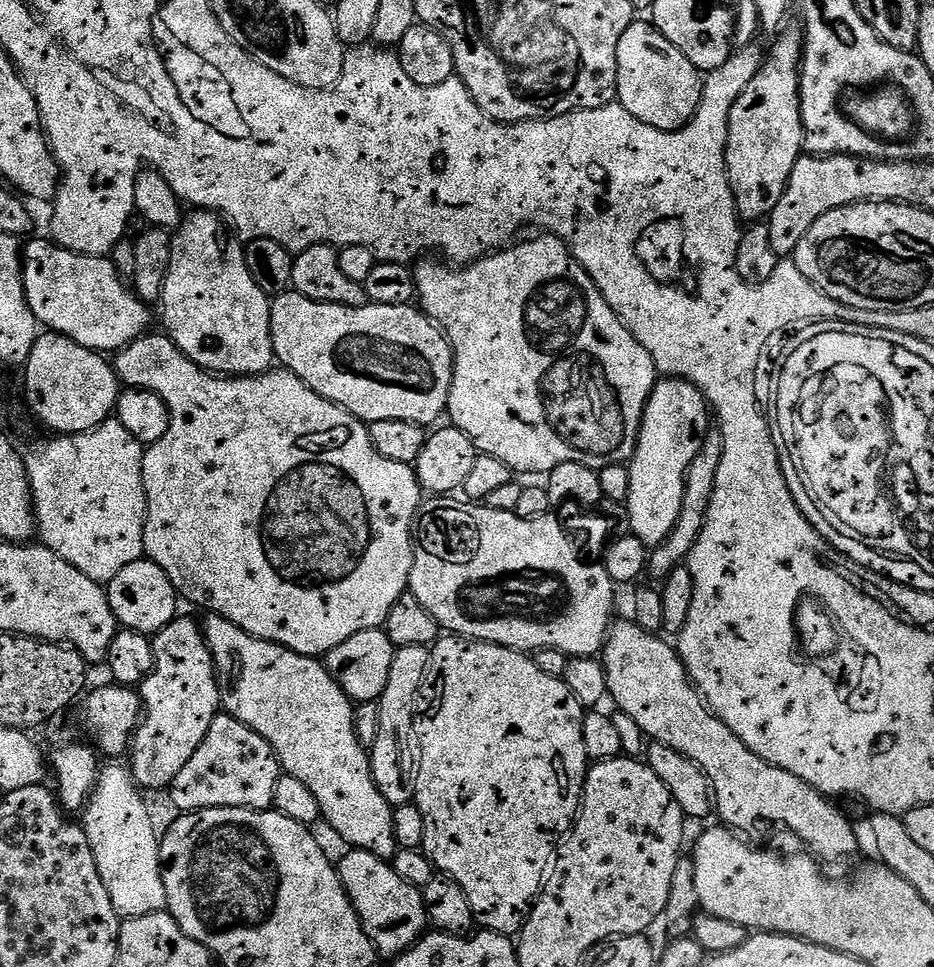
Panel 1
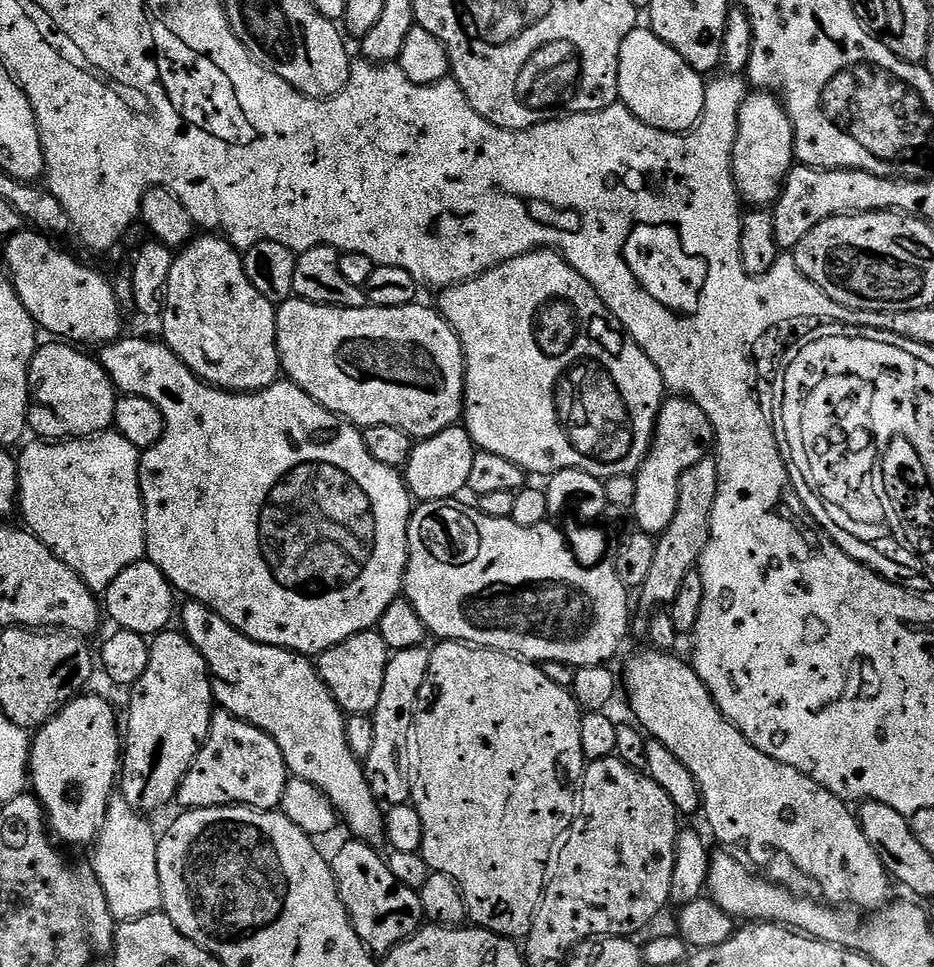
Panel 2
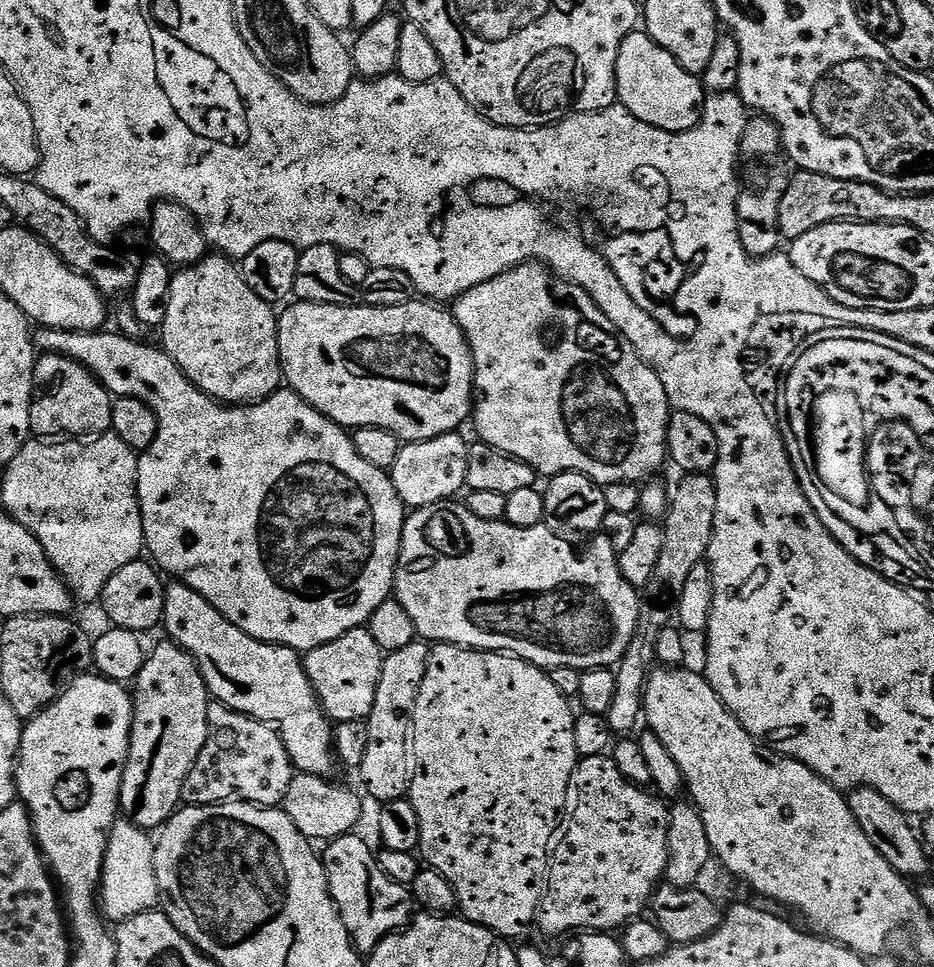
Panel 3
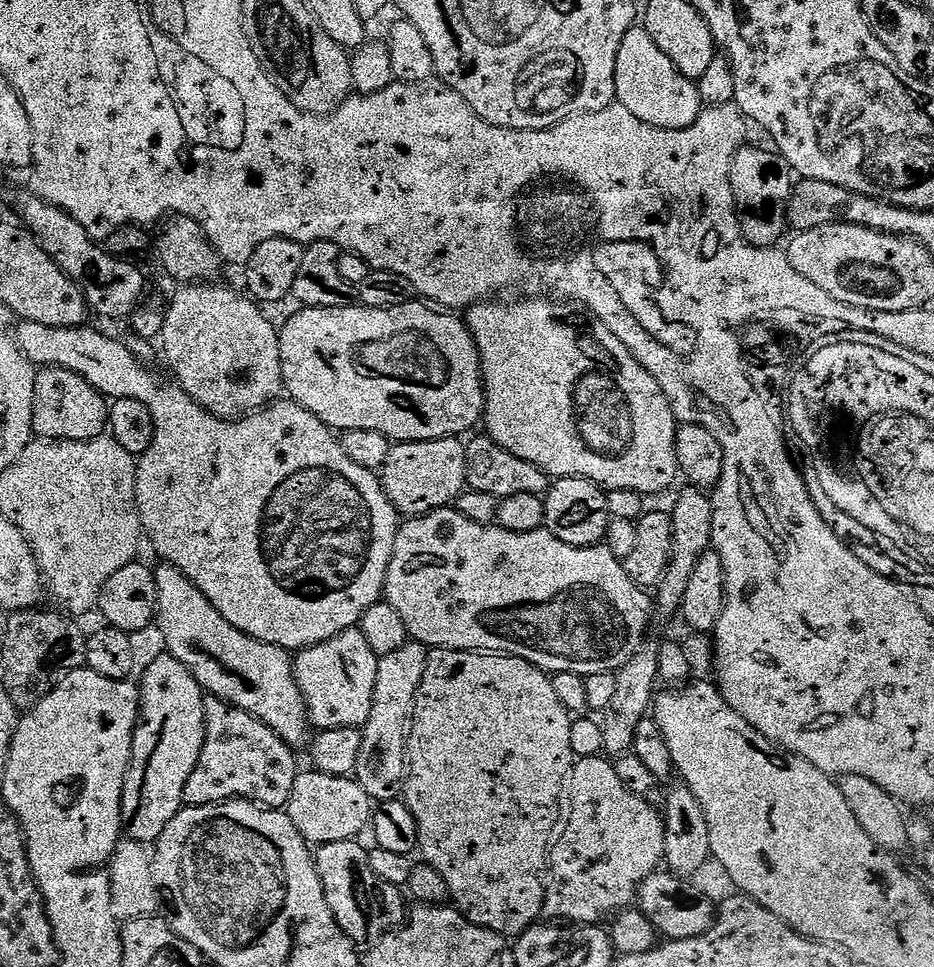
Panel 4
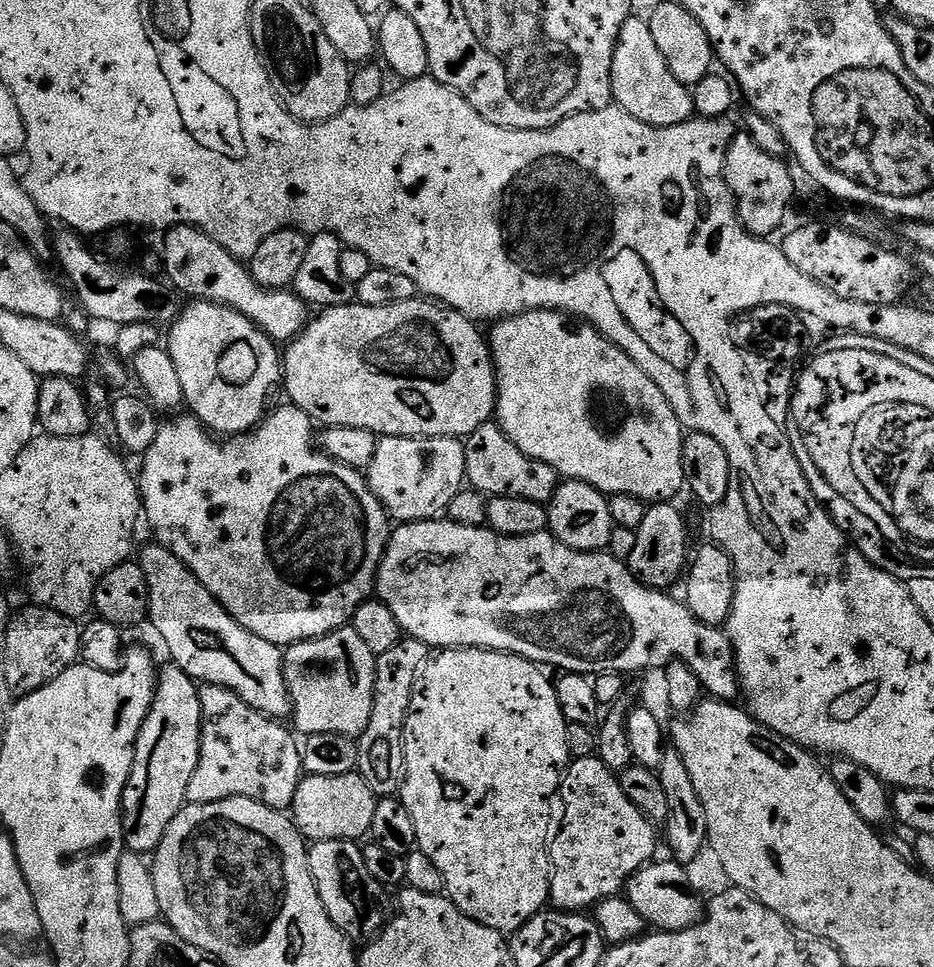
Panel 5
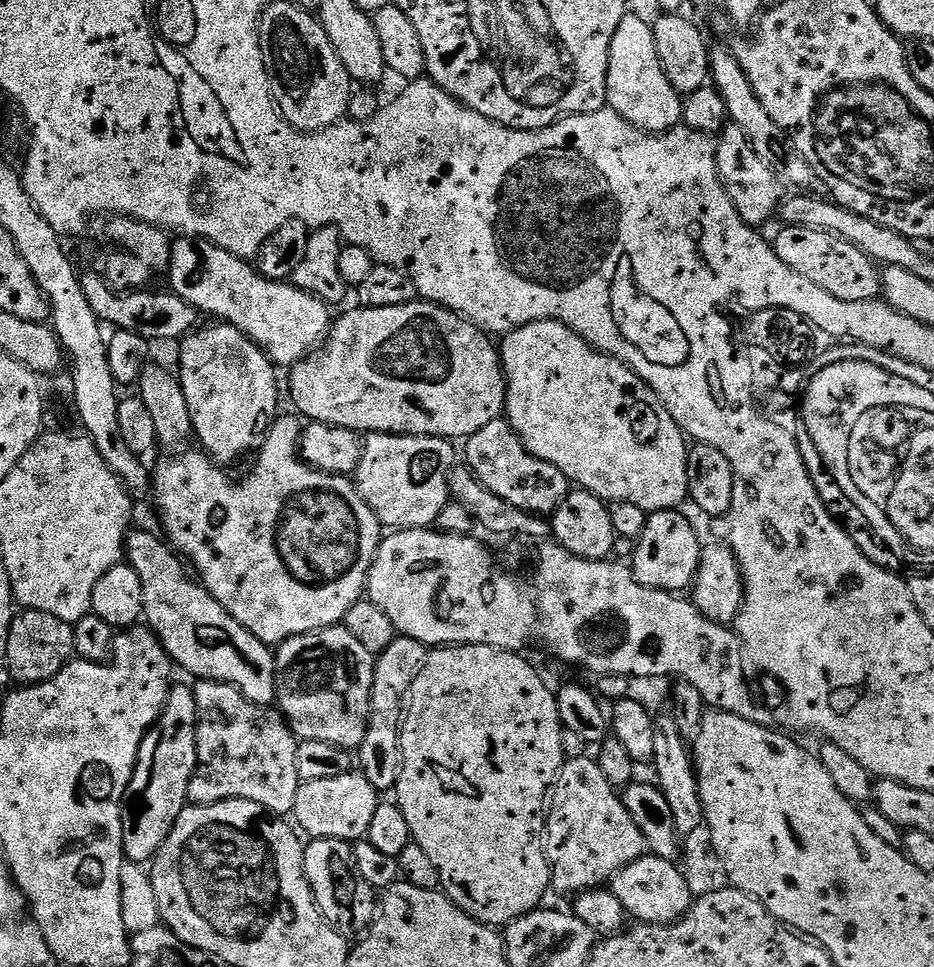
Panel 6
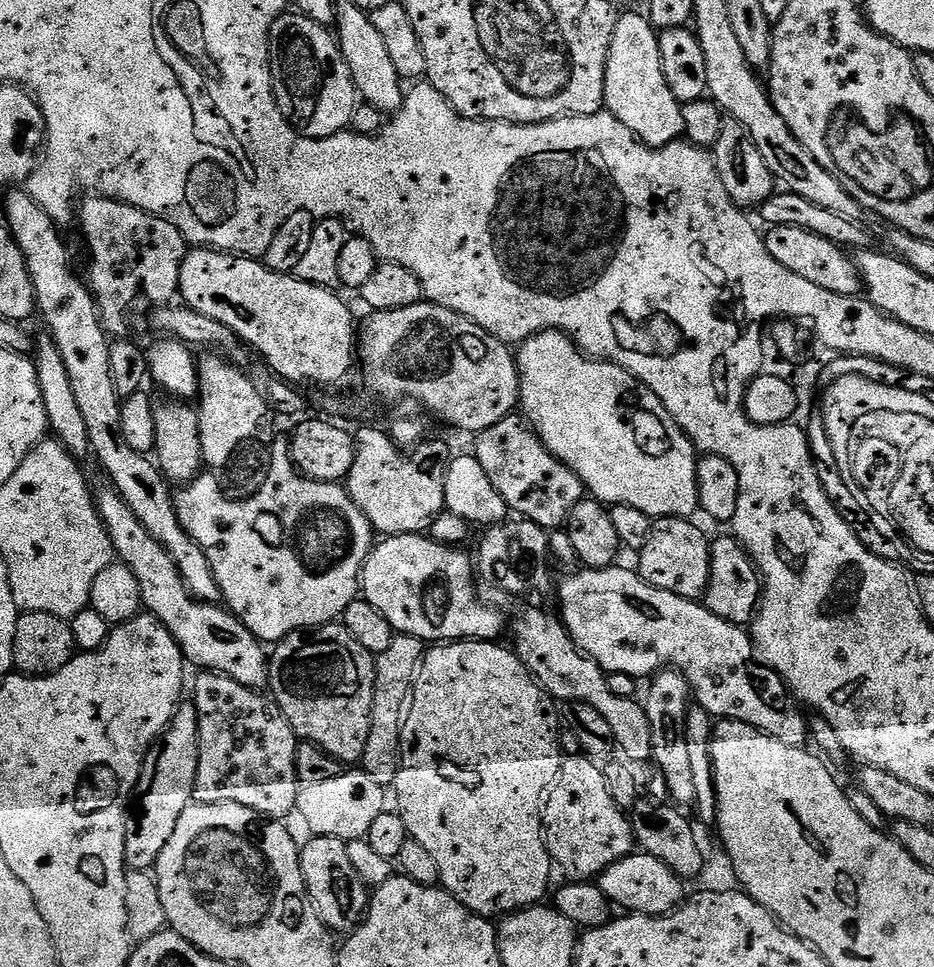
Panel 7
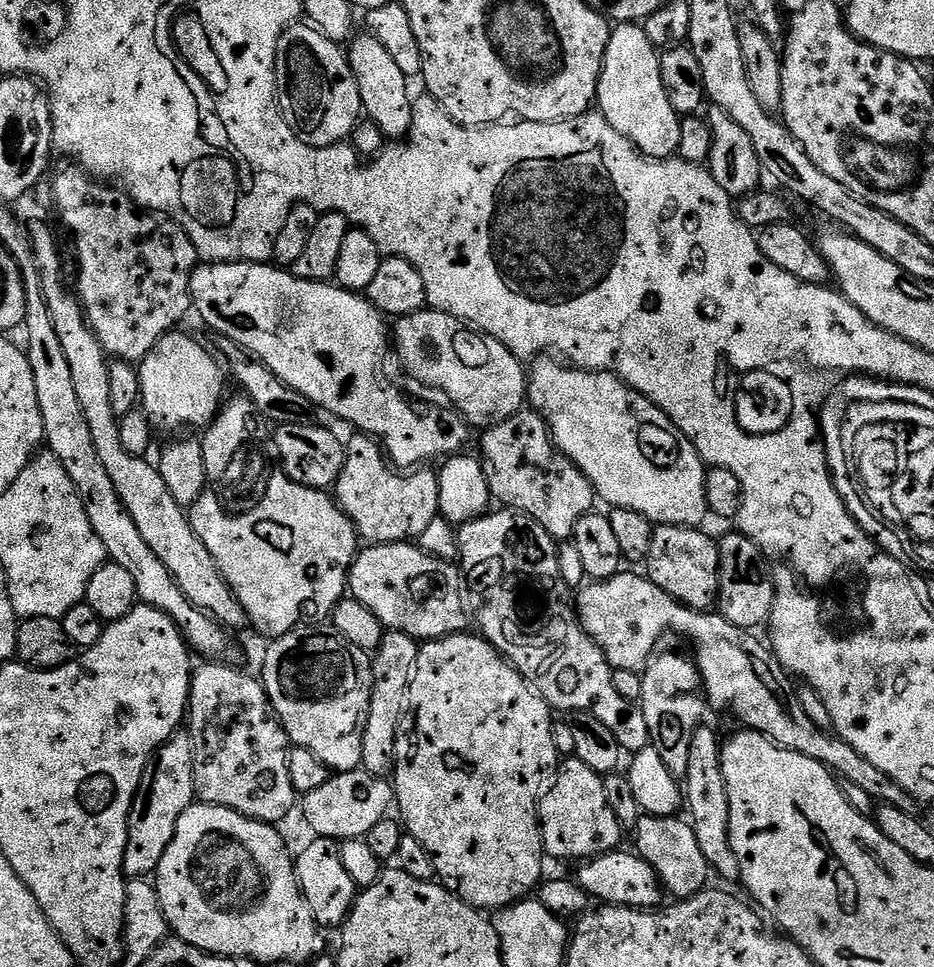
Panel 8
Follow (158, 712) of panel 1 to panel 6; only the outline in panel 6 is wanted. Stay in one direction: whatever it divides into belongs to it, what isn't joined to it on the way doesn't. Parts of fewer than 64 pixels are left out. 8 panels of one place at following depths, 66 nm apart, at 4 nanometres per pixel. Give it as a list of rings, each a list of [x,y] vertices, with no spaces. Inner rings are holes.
[[[177,683],[168,691],[166,706],[156,719],[156,725],[144,736],[138,750],[136,768],[132,772],[132,781],[124,795],[122,805],[122,846],[125,861],[147,865],[166,842],[170,830],[178,822],[189,803],[188,787],[196,769],[196,693],[191,687]]]

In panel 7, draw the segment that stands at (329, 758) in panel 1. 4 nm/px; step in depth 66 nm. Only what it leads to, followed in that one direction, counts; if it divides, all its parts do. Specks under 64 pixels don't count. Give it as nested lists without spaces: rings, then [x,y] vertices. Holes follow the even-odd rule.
[[[111,486],[96,488],[94,492],[96,513],[108,531],[112,551],[119,563],[125,564],[138,578],[140,599],[143,607],[151,615],[159,618],[170,630],[170,634],[184,651],[184,659],[189,665],[197,664],[197,669],[221,672],[223,676],[242,682],[242,686],[263,689],[268,683],[268,656],[263,652],[261,641],[251,636],[246,626],[231,612],[216,604],[205,604],[188,595],[188,588],[178,574],[178,568],[168,552],[134,518],[126,502]],[[221,608],[221,609],[220,609]]]

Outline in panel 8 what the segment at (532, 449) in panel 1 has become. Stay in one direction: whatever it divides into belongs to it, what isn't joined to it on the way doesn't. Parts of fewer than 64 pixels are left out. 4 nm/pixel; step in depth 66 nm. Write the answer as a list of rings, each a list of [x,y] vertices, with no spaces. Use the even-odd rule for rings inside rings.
[[[552,354],[541,355],[539,358],[533,359],[531,364],[526,372],[528,377],[527,403],[543,416],[548,423],[549,430],[552,431],[552,441],[556,443],[560,451],[566,454],[566,458],[570,458],[574,462],[574,466],[578,466],[578,470],[582,470],[582,474],[586,474],[586,478],[591,482],[593,490],[596,491],[597,497],[601,501],[605,500],[608,506],[612,508],[634,510],[646,517],[653,526],[682,524],[685,528],[694,528],[703,525],[704,519],[709,519],[708,495],[706,494],[706,478],[708,477],[706,465],[694,450],[692,443],[678,430],[678,426],[674,426],[674,422],[670,422],[668,415],[658,406],[654,406],[654,402],[647,400],[638,390],[631,388],[625,380],[618,379],[612,372],[589,372],[586,368],[569,366]]]

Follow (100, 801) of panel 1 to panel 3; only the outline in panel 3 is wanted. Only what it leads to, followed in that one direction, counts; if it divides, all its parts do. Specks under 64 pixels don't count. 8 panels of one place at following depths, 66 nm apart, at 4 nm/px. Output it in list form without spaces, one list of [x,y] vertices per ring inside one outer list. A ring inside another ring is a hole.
[[[117,819],[112,833],[108,835],[104,869],[100,875],[98,903],[101,913],[129,920],[143,912],[151,912],[159,905],[158,878],[154,874],[155,853],[153,837],[145,829],[134,826],[126,819]]]

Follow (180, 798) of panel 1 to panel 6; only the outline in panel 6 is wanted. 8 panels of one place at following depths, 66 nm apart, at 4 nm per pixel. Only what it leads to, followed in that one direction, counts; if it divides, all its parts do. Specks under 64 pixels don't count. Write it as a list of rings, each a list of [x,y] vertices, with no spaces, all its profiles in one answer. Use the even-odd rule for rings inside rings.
[[[201,680],[195,685],[194,691],[196,693],[196,769],[188,787],[189,801],[193,805],[199,806],[217,804],[223,800],[245,800],[246,802],[258,802],[258,806],[262,806],[269,814],[291,813],[302,781],[298,778],[298,762],[296,761],[298,741],[291,726],[285,720],[283,712],[272,706],[250,702],[250,698],[246,698],[246,694],[242,694],[242,690],[238,690],[233,684],[223,684],[217,680]]]

